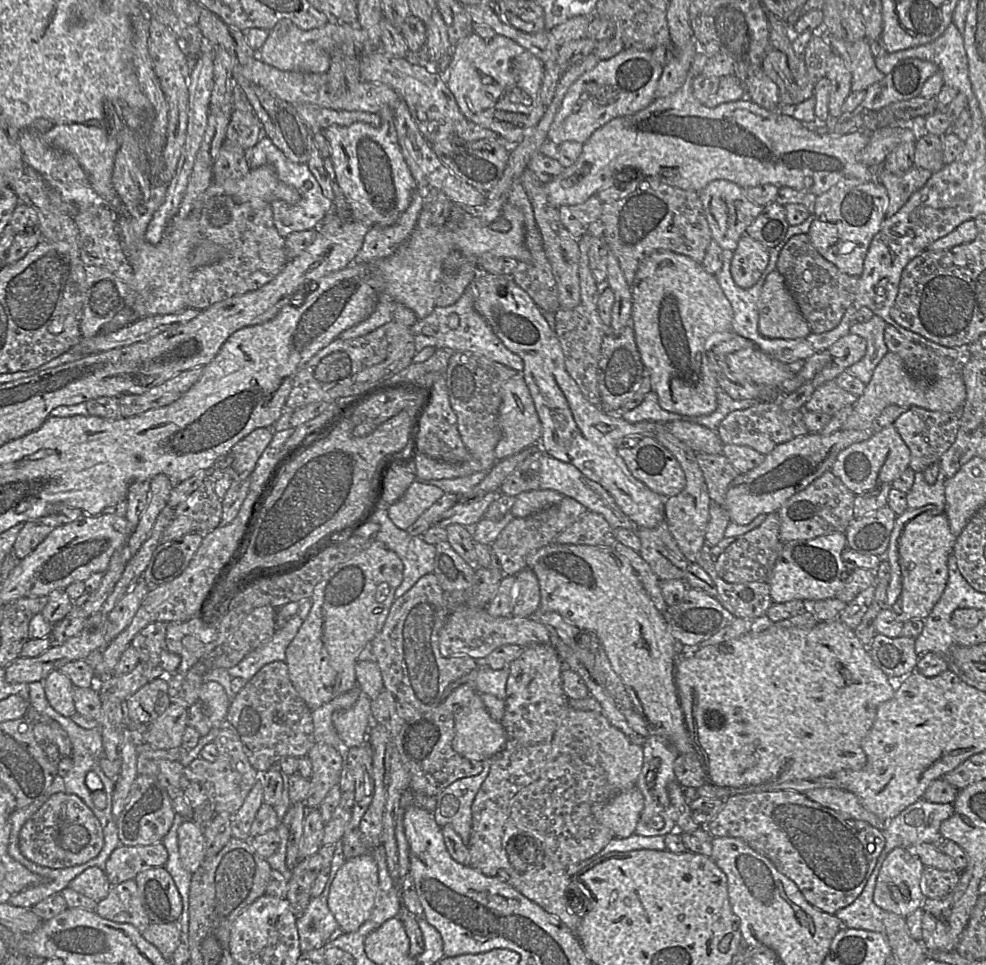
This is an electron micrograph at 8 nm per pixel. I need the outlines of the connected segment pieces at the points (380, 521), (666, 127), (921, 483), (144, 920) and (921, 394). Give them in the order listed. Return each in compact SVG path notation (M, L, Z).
M379 507L371 521L379 525L375 539L394 551L403 563L403 581L396 590L396 598L406 593L422 576L434 573L434 544L396 527L389 519L387 509Z
M689 71L682 86L671 95L656 98L646 108L631 115L617 117L595 130L583 144L576 162L570 167L563 167L563 171L556 178L544 184L548 201L556 208L577 205L615 182L630 183L636 179L659 179L669 186L696 192L712 181L723 179L743 189L772 184L779 188L807 191L816 196L834 187L858 186L875 180L875 170L865 166L858 159L871 134L818 133L795 118L768 111L749 99L709 108L693 95L692 80L695 76L697 74Z
M944 470L939 473L939 480L933 486L928 484L922 473L915 474L914 484L907 493L908 509L917 509L927 505L937 506L941 510L945 510L945 485L947 481L944 478Z
M134 879L113 885L108 895L104 899L98 901L95 912L102 918L113 922L131 924L140 931L152 924L146 910L142 906L137 884Z
M889 351L876 366L873 376L843 425L844 430L874 429L876 419L891 405L920 407L930 411L959 413L966 400L966 388L961 374L953 374L934 382L912 377L899 355Z

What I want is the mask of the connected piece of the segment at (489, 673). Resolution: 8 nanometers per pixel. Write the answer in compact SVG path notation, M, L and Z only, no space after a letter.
M479 666L463 677L452 683L445 691L443 700L446 699L453 689L464 684L472 686L477 694L490 694L497 698L505 698L505 678L509 673L508 668L494 670L488 666Z

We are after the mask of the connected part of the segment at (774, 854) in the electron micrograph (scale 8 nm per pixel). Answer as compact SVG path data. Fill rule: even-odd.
M777 790L753 791L727 798L717 816L705 828L713 837L736 837L768 858L776 869L792 880L815 908L835 914L853 903L865 888L877 859L885 847L883 830L869 823L844 817L807 798L806 794Z

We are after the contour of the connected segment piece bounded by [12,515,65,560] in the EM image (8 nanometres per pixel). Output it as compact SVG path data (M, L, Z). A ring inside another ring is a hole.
M46 515L24 523L13 546L12 555L20 560L30 554L55 528L65 525Z

